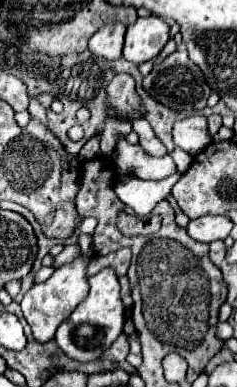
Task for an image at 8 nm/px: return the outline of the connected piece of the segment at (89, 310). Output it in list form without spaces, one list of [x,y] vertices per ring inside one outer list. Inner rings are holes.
[[[110,269],[110,271],[101,271],[101,273],[93,275],[89,279],[89,285],[91,285],[91,291],[85,297],[85,301],[81,305],[77,305],[77,309],[59,327],[59,333],[55,335],[55,341],[63,349],[63,353],[67,357],[71,357],[75,361],[83,361],[83,363],[99,359],[111,347],[111,343],[123,333],[123,323],[125,323],[125,307],[119,297],[119,281],[117,281],[115,271]],[[81,325],[93,325],[93,329],[95,329],[93,337],[77,335],[77,329]]]

